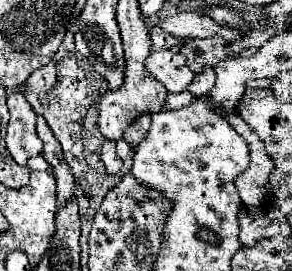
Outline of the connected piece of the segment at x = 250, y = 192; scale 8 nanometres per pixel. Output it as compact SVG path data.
M239 114L229 116L231 126L247 140L249 144L249 158L251 164L245 172L241 172L235 178L235 186L239 190L239 196L243 200L243 204L247 206L259 206L263 202L263 194L265 194L265 184L267 184L267 176L273 170L273 162L265 152L263 142L257 138L257 134L253 134L253 130L241 120Z

